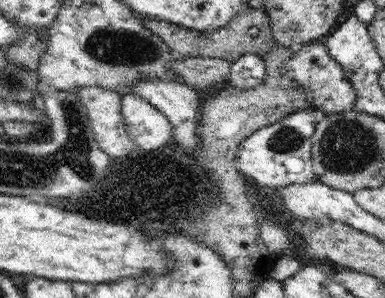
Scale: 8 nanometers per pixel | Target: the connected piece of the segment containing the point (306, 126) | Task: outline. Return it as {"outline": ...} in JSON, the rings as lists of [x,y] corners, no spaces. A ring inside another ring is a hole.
{"outline":[[[305,105],[302,111],[295,111],[286,119],[260,128],[241,143],[237,155],[238,171],[245,177],[252,177],[261,187],[269,186],[274,189],[313,181],[317,178],[312,163],[312,137],[316,127],[315,113],[311,107]]]}

